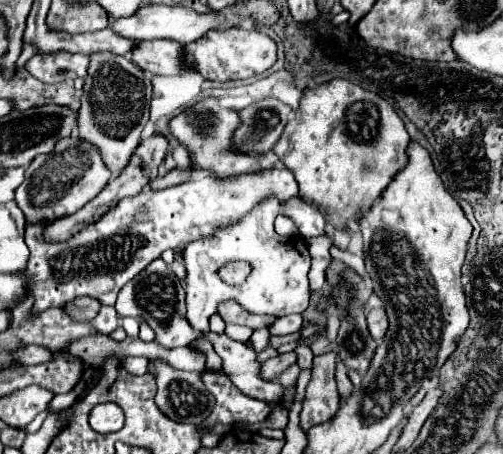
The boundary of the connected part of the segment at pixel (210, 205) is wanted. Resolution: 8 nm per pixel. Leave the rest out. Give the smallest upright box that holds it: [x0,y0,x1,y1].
[25,167,299,313]

